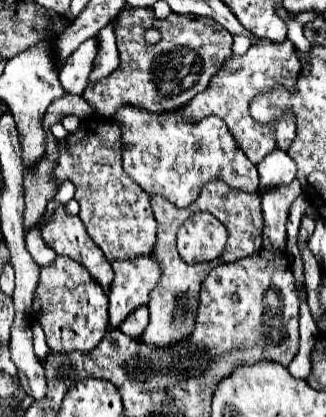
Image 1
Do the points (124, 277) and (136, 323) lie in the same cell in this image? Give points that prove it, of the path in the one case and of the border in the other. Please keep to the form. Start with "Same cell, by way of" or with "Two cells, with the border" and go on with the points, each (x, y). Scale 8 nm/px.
Two cells, with the border (119, 328), (119, 326), (124, 322), (124, 319), (127, 319), (128, 315), (132, 314), (132, 311), (135, 311), (138, 307), (147, 306)

